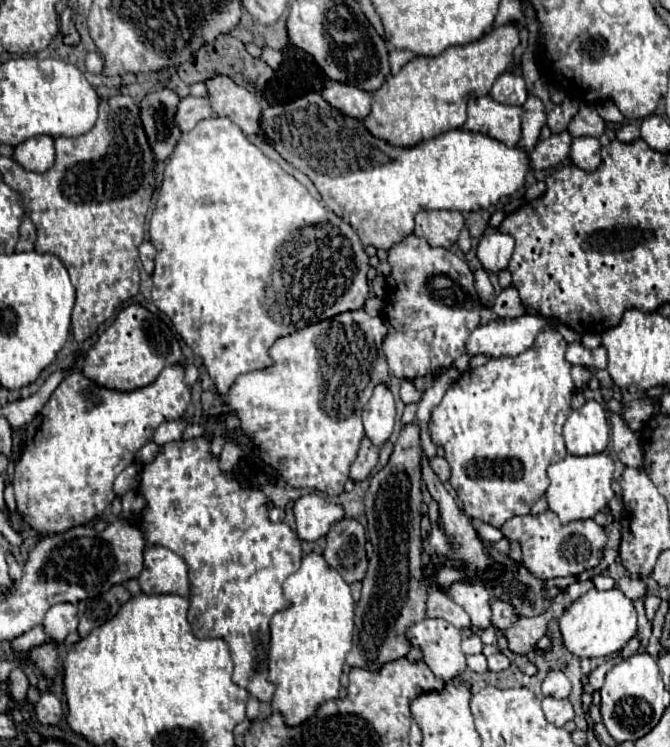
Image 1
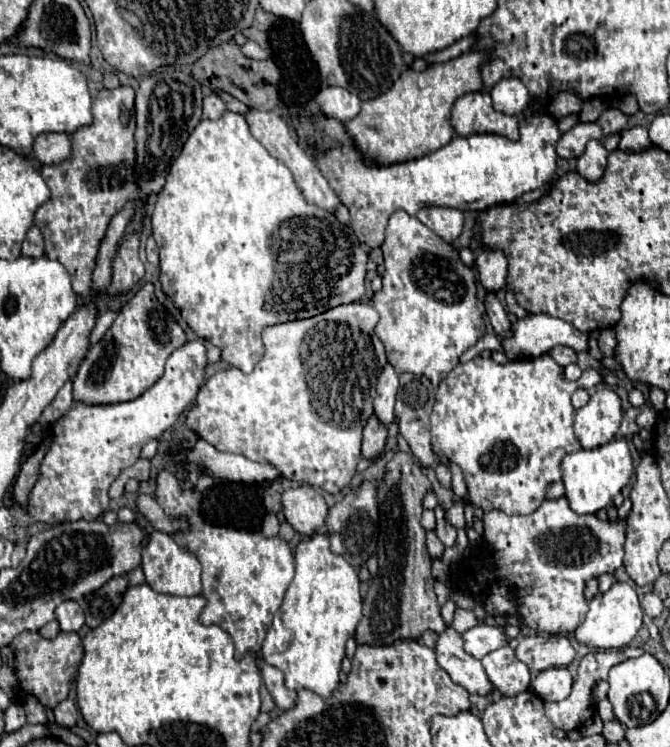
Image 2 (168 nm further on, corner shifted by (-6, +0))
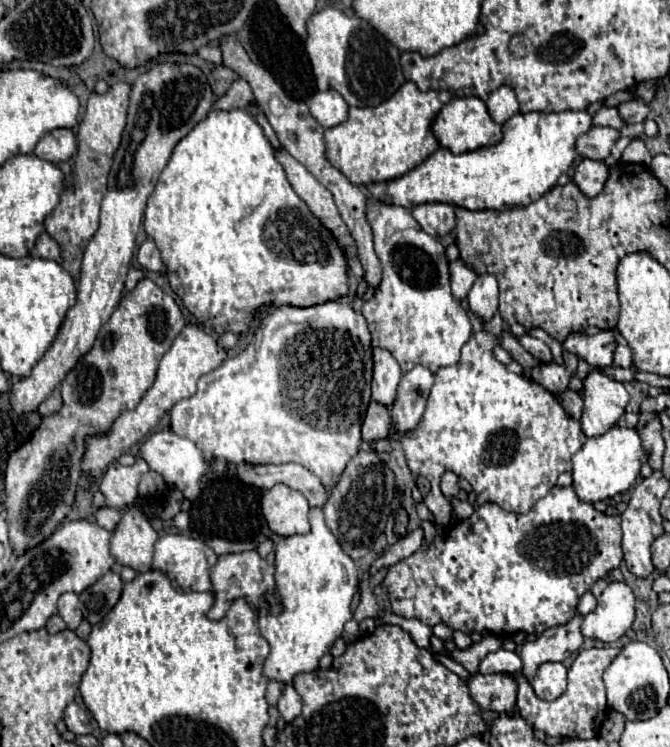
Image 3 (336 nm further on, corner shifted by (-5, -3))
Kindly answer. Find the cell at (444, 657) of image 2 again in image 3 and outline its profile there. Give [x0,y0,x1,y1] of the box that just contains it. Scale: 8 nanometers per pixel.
[466,674,516,712]

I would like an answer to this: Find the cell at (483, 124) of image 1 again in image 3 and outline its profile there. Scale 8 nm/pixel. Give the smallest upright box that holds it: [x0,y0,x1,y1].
[432,96,502,154]

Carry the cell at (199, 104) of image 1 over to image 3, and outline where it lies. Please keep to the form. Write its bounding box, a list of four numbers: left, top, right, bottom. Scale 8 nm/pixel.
[214,80,254,112]

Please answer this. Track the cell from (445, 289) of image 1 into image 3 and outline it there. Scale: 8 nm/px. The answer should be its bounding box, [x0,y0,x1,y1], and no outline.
[362,200,472,372]

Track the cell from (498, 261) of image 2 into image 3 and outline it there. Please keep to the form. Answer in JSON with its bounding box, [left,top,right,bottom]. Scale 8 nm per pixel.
[468,274,498,320]

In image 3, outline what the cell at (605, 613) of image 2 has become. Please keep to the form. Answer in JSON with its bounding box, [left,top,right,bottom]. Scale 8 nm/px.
[582,582,634,642]

